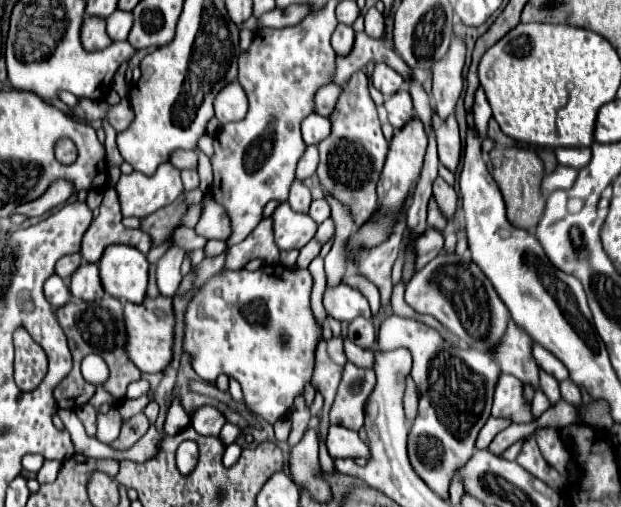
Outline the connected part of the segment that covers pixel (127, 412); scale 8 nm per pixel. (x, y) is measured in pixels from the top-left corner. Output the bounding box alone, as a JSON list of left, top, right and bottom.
[119,397,149,421]

